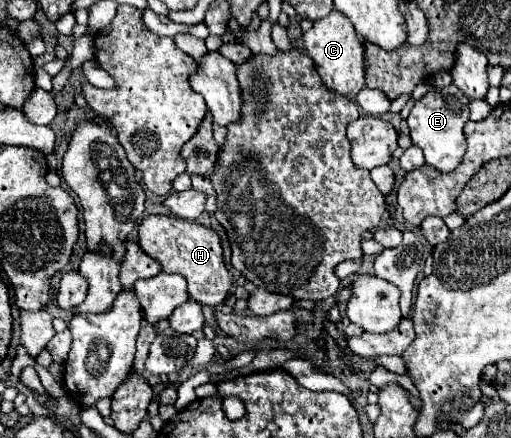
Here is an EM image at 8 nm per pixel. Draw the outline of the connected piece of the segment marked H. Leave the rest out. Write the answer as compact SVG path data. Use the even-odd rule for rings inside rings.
M147 216L139 226L139 246L155 258L165 272L177 272L187 280L189 296L203 306L219 306L225 302L233 276L225 266L221 240L215 230L199 224L187 222L173 216Z

